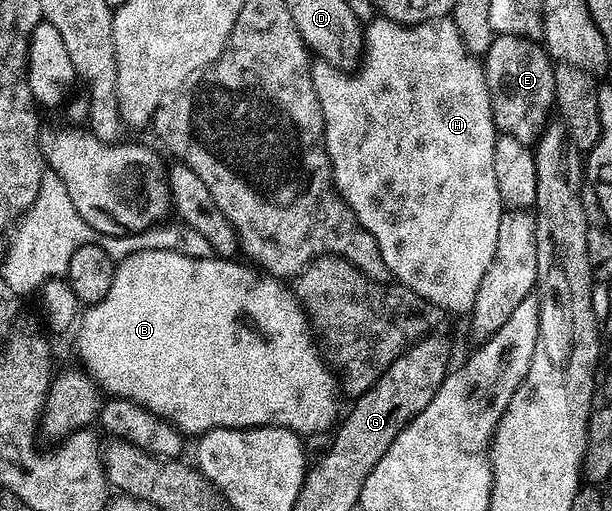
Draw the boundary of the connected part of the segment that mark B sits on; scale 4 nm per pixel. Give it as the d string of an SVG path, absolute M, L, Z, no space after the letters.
M163 249L136 251L133 255L126 255L116 264L117 272L111 281L111 290L107 292L107 297L103 297L103 301L86 306L80 316L81 348L78 349L77 355L85 362L82 363L84 370L88 371L102 392L118 399L130 399L151 409L151 413L172 423L186 436L200 437L205 432L220 427L285 427L302 437L317 435L325 430L328 432L339 419L339 379L329 364L323 361L322 352L315 346L315 336L307 322L305 310L299 306L296 295L282 280L273 275L266 275L264 271L248 262L237 262L236 258L196 259L178 251Z

